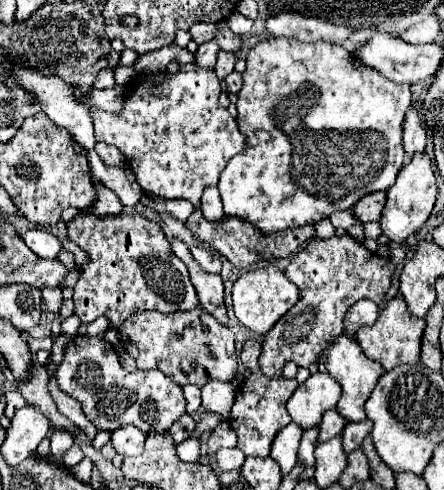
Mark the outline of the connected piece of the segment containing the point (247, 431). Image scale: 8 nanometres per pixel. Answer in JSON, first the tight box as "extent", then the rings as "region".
{"extent":[230,340,298,458],"region":[[[248,340],[240,352],[240,362],[244,368],[250,370],[250,376],[242,382],[242,386],[236,392],[236,400],[230,412],[230,426],[238,436],[236,448],[242,450],[246,456],[256,456],[256,458],[266,458],[270,454],[270,446],[276,438],[276,434],[290,424],[290,416],[286,412],[286,402],[298,388],[296,380],[286,380],[286,378],[268,378],[262,374],[258,368],[258,354],[260,354],[260,342],[258,340]]]}

